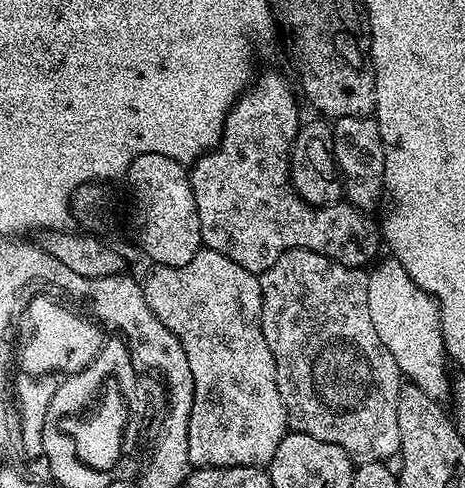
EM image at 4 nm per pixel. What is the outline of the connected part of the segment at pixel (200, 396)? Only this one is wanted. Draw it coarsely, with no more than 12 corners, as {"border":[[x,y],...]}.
{"border":[[206,247],[145,303],[184,345],[192,466],[289,432],[259,277]]}

